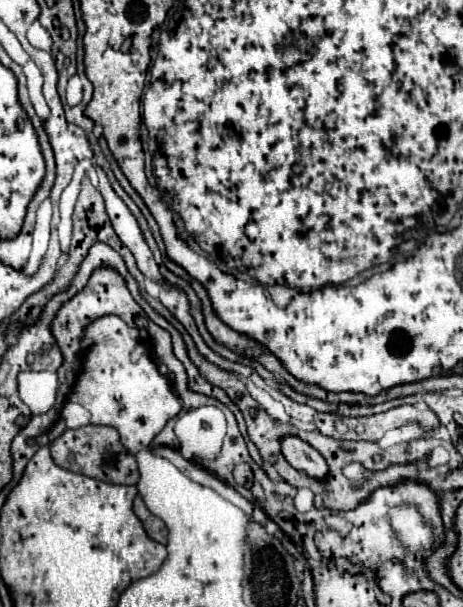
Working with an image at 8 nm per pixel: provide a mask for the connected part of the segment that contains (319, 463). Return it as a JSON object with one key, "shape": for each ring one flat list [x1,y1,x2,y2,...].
{"shape":[[284,436,280,440,280,446,284,458,296,470,304,470,312,478,324,478,328,474,326,460,308,442,302,442,296,436]]}

